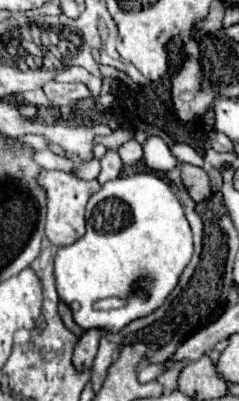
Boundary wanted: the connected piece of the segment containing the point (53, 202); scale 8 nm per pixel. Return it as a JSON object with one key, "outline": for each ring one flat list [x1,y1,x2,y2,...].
{"outline":[[42,169,40,177,38,177,38,185,46,191,46,197,48,197,46,237,56,247,64,247,64,245,70,245,70,243,78,241,84,235,86,203,92,197,92,193,96,193,96,189,100,189,100,183,96,179,84,181,84,179,80,179,80,177,76,177,74,173,68,173,68,171,46,171,46,169]]}

